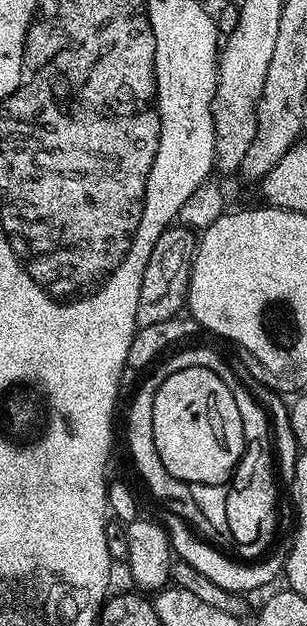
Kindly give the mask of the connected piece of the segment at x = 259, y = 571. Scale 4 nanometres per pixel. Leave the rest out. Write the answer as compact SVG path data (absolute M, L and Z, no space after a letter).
M166 511L160 517L161 524L168 534L169 543L173 554L183 563L193 565L198 573L203 573L214 585L239 595L246 595L248 591L254 591L270 584L279 574L283 574L287 564L287 550L275 549L267 556L255 561L243 561L233 556L226 556L218 551L211 542L204 540L189 527L184 519L178 517L174 511Z

